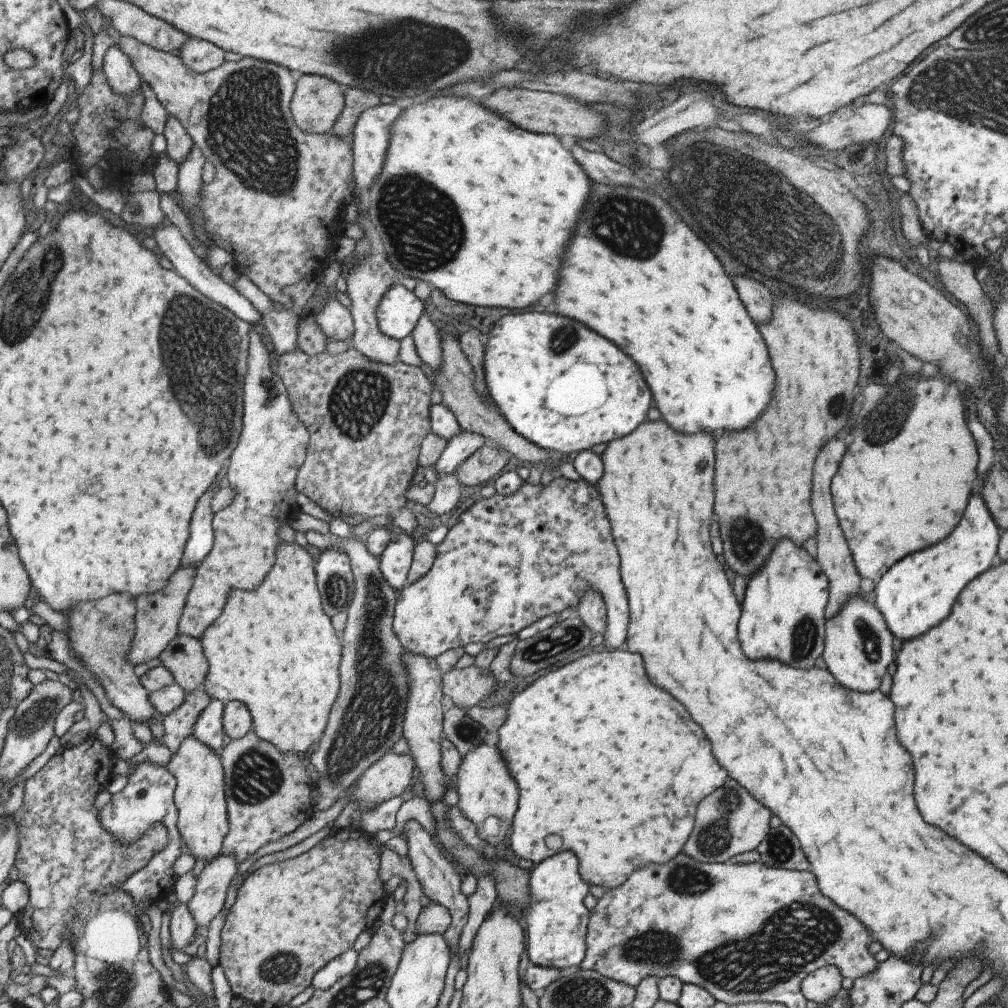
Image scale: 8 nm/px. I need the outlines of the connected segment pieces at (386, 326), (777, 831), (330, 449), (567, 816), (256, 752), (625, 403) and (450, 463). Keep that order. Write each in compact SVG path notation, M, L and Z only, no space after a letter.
M389 287L376 306L377 328L396 341L410 334L424 311L421 301L404 287Z
M783 825L770 828L756 850L759 860L767 866L792 871L809 870L809 862L805 860L795 836Z
M297 346L296 349L289 353L277 357L277 369L275 374L282 379L285 385L292 409L296 413L299 422L307 426L308 431L308 445L306 448L305 458L301 466L297 469L294 485L296 492L307 496L311 502L314 502L319 508L329 512L334 518L341 518L341 516L365 516L367 520L371 520L374 516L389 516L389 527L391 529L399 529L404 531L407 535L412 535L417 524L417 520L410 509L405 508L405 493L411 483L411 478L418 465L418 454L420 444L426 437L426 434L431 431L429 422L429 409L431 404L431 385L425 377L425 374L419 367L414 367L399 360L394 363L380 363L366 356L363 356L357 349L349 348L346 351L336 354L334 356L327 355L324 352L317 354L317 356L309 357L301 352Z
M625 648L608 649L601 652L585 654L569 664L555 668L543 676L537 677L529 686L517 694L508 702L507 716L503 724L494 735L495 745L501 751L503 760L506 762L508 771L515 779L518 799L516 800L516 811L512 818L511 835L509 846L513 852L521 858L531 860L533 866L538 862L553 856L557 850L571 850L575 852L578 860L579 876L587 883L602 886L605 890L617 888L623 881L639 866L639 864L663 864L679 854L681 846L691 834L695 810L697 804L709 796L715 788L723 784L727 778L725 770L715 764L715 760L709 754L709 742L703 738L701 728L691 722L687 710L675 702L667 692L655 688L645 672L643 672L643 660L639 654L629 654Z
M250 730L238 739L230 740L218 756L222 764L224 797L228 820L228 831L222 840L220 854L232 854L237 865L260 846L281 838L295 830L313 814L310 794L315 792L314 784L305 773L306 762L298 755L281 754L271 743L257 738Z
M519 312L499 318L485 337L482 367L488 398L508 425L540 449L561 454L625 436L645 420L651 404L639 370L617 346L557 314Z
M460 430L456 435L453 435L446 441L443 452L433 466L438 473L437 478L453 473L460 463L485 443L487 440L474 432Z

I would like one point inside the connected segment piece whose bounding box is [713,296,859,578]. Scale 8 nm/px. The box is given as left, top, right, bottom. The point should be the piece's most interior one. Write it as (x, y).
(761, 481)

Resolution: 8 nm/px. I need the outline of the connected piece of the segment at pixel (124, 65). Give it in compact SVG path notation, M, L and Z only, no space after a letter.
M116 42L105 53L102 71L115 94L131 97L140 92L140 78L130 65L130 60L118 49Z

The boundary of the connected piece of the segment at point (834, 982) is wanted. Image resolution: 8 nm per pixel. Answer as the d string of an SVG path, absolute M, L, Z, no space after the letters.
M825 965L815 969L800 982L801 994L822 1006L842 994L841 973L836 966Z

